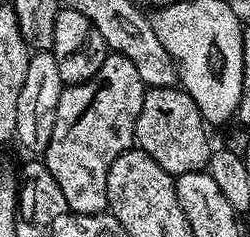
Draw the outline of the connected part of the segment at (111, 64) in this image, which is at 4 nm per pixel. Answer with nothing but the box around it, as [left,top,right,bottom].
[43,52,146,214]

